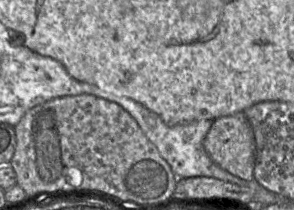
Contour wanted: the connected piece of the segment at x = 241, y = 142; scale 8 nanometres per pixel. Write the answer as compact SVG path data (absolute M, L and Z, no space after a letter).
M244 112L215 119L203 146L218 166L245 181L254 180L256 145Z

